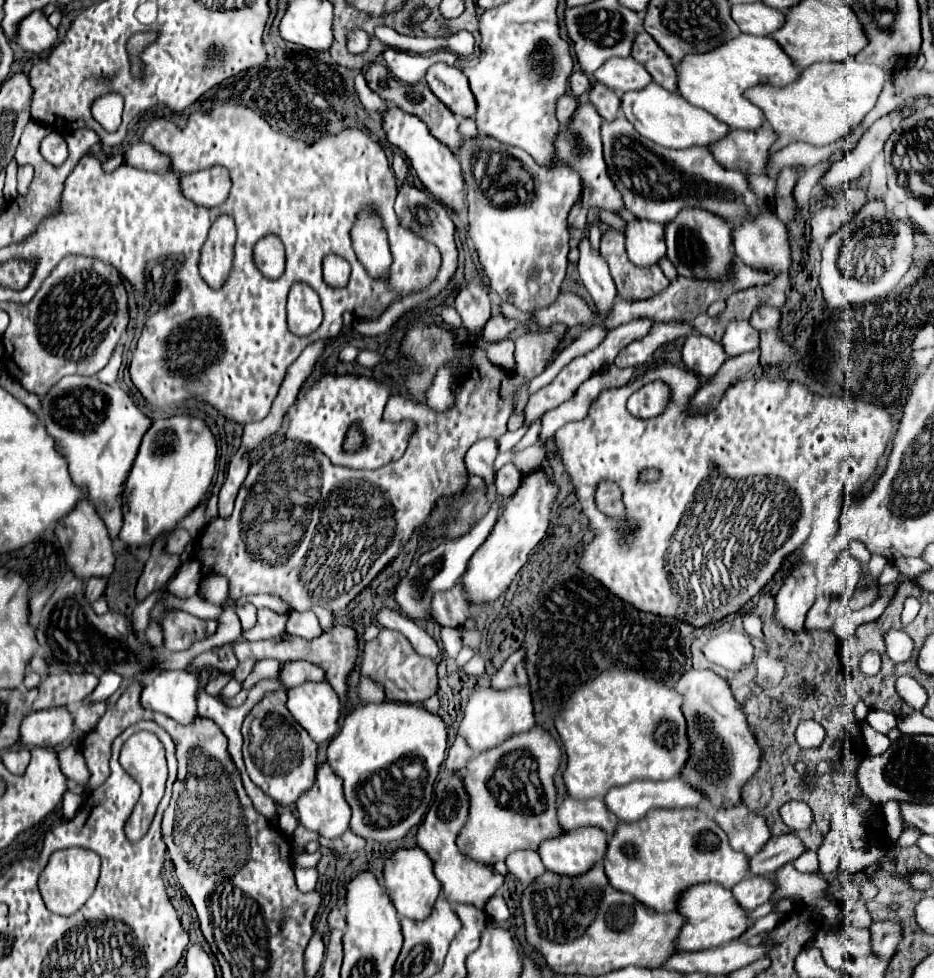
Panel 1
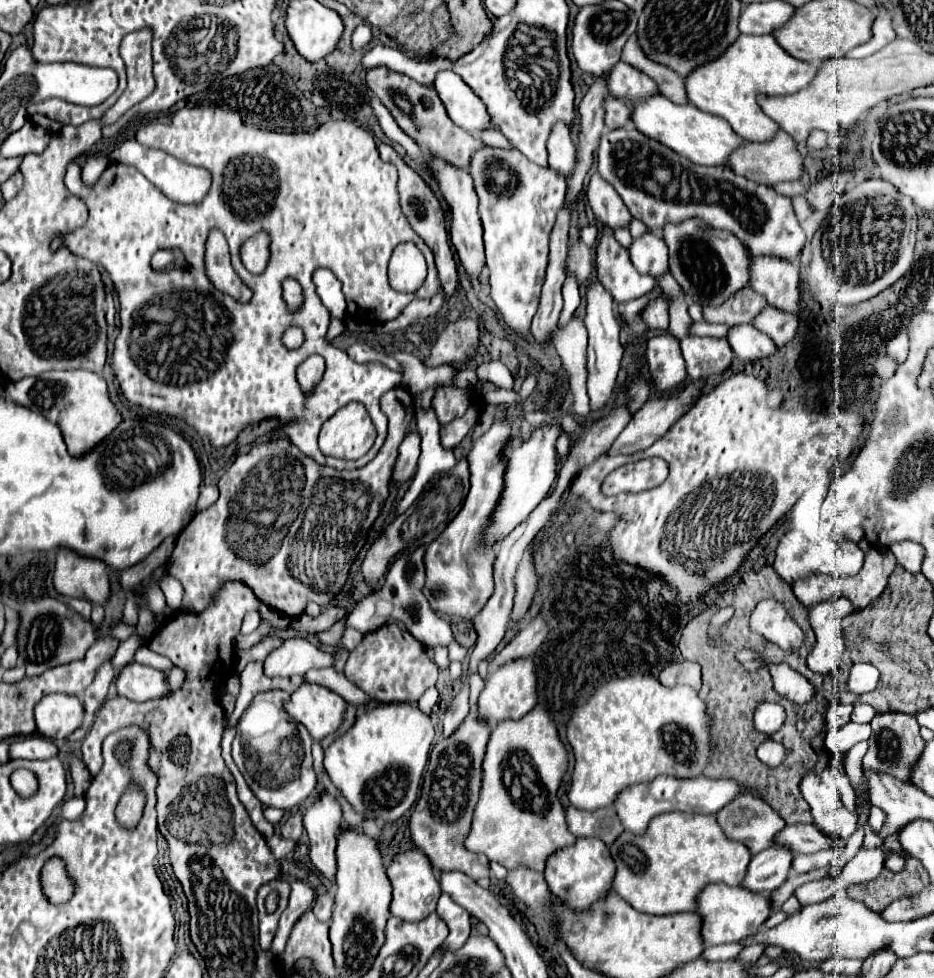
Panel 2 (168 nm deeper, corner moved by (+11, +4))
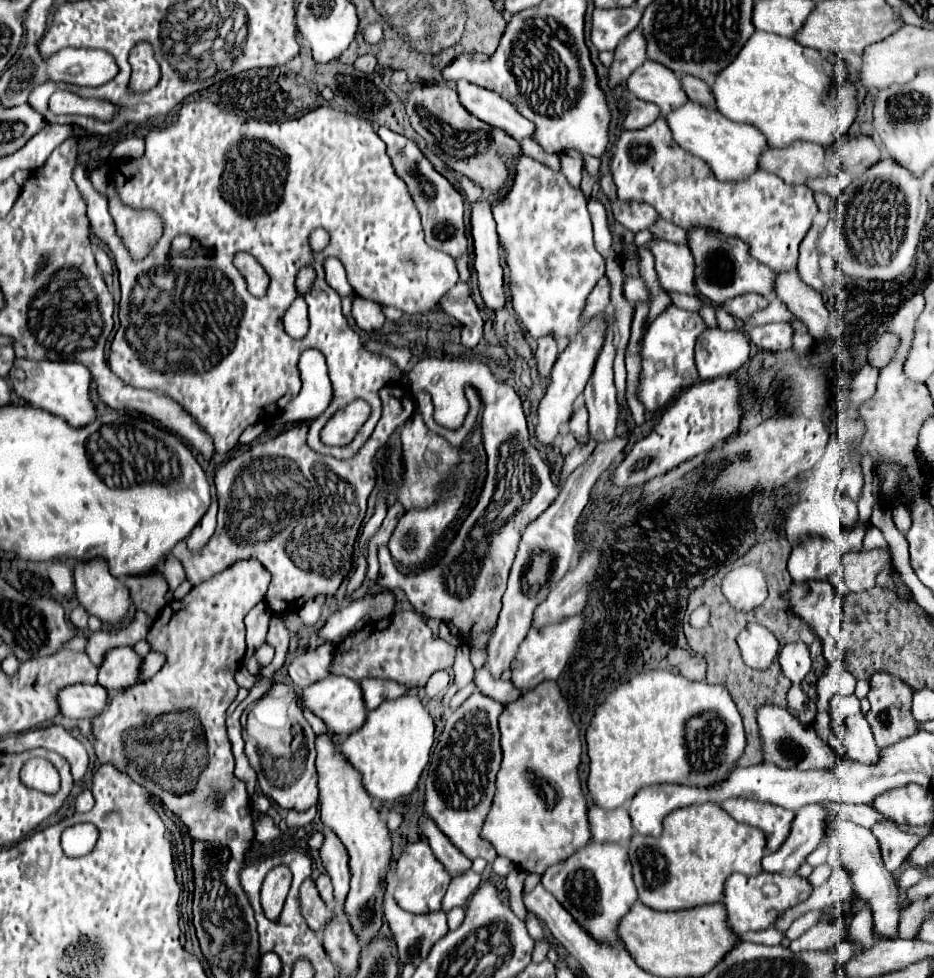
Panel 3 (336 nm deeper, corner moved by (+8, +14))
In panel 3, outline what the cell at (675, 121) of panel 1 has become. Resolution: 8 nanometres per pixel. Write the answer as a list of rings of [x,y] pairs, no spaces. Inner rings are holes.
[[[686,102],[666,114],[666,122],[672,130],[672,136],[678,146],[688,150],[690,154],[706,160],[714,170],[716,178],[742,180],[750,176],[758,168],[758,156],[768,146],[762,132],[752,124],[736,124],[722,116],[712,106],[702,106],[698,102]]]

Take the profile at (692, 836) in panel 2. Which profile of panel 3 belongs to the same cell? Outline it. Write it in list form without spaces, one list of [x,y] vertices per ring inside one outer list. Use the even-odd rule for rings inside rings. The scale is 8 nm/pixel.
[[[706,802],[700,806],[686,806],[670,812],[662,822],[662,834],[658,838],[634,834],[630,840],[628,858],[632,862],[632,876],[638,888],[640,902],[644,902],[654,910],[684,910],[720,902],[724,880],[734,872],[746,876],[760,874],[762,872],[760,860],[764,856],[764,846],[766,840],[758,828],[740,824],[734,818],[730,818],[730,814],[726,814],[726,810],[722,810],[718,804]]]

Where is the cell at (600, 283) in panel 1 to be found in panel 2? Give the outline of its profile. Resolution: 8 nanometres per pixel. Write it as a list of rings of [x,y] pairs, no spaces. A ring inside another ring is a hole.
[[[599,282],[587,284],[587,314],[585,314],[585,326],[589,332],[589,348],[587,348],[587,392],[591,398],[591,412],[599,412],[607,406],[607,402],[613,396],[615,388],[615,378],[619,372],[621,356],[623,356],[623,346],[619,340],[621,324],[615,318],[611,304],[613,296],[607,294],[607,290]]]

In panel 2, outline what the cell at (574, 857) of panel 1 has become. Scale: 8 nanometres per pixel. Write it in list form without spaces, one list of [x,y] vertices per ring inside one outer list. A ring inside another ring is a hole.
[[[577,838],[577,842],[569,848],[561,848],[547,860],[545,880],[549,884],[551,894],[565,906],[575,912],[589,910],[597,900],[611,894],[615,876],[615,862],[611,858],[609,848],[595,838]]]

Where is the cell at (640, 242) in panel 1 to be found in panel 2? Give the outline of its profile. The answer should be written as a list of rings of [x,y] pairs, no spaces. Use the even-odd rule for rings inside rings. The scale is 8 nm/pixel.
[[[649,232],[641,238],[637,238],[631,248],[631,262],[641,274],[651,274],[655,280],[659,280],[663,274],[669,272],[667,268],[667,244],[661,236]]]

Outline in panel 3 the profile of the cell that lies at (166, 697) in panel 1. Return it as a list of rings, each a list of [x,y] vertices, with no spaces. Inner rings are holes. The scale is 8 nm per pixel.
[[[130,646],[110,650],[100,666],[98,684],[106,690],[124,690],[138,682],[142,682],[142,656]]]

